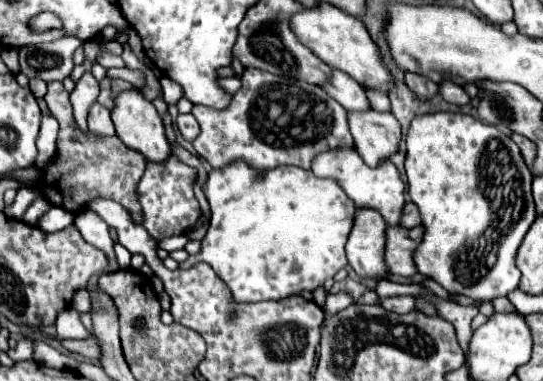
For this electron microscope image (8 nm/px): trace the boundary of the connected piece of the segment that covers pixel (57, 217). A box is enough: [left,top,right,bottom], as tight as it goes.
[37,206,76,233]

